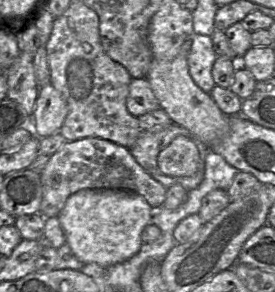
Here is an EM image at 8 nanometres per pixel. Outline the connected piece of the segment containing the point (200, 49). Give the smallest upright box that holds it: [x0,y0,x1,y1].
[187,33,218,94]

